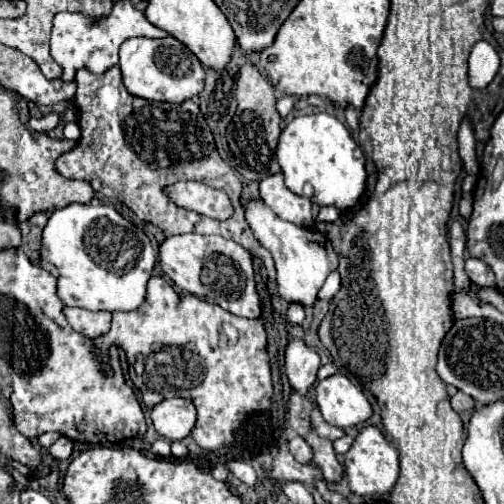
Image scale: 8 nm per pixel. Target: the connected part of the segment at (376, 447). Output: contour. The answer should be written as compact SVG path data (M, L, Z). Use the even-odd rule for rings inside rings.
M366 425L360 429L350 451L346 453L344 469L346 469L346 477L348 477L352 493L356 493L356 495L388 493L388 491L392 491L392 487L396 485L396 479L398 479L398 451L390 441L386 441L386 437L380 433L380 429Z

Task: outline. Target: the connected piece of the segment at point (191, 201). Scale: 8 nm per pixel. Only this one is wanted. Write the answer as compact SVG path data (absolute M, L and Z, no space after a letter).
M180 181L176 185L166 187L166 193L176 205L198 211L202 215L208 215L214 219L228 219L232 215L232 205L226 193L206 183Z

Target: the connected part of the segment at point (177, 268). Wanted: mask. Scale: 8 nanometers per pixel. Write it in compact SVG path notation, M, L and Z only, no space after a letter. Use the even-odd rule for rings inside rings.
M172 235L160 245L160 265L166 277L170 277L180 289L198 297L214 299L214 303L218 303L222 309L240 317L260 315L252 257L238 243L220 235Z

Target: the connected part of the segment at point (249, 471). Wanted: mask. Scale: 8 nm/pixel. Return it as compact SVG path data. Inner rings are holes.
M230 461L228 467L230 467L230 471L232 471L242 483L246 483L248 487L256 487L256 485L258 485L258 475L256 475L256 471L254 471L252 465L248 465L248 463L244 463L244 461Z

